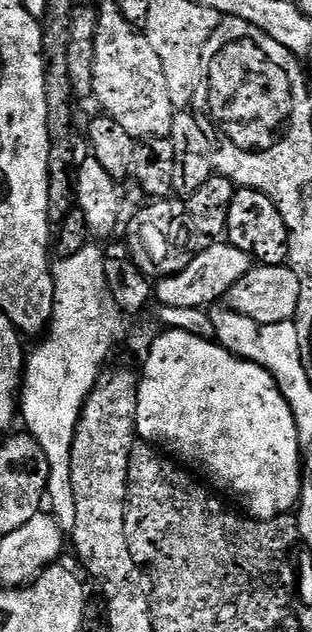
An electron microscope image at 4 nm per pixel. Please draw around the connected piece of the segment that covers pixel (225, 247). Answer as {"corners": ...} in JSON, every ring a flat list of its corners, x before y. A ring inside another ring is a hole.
{"corners":[[218,241,206,251,200,251,179,273,156,280,155,299,161,307,179,309,208,308,208,303,216,304,228,296,229,291,244,277,255,264,243,249,235,249,228,241],[216,299,221,299,217,300]]}

